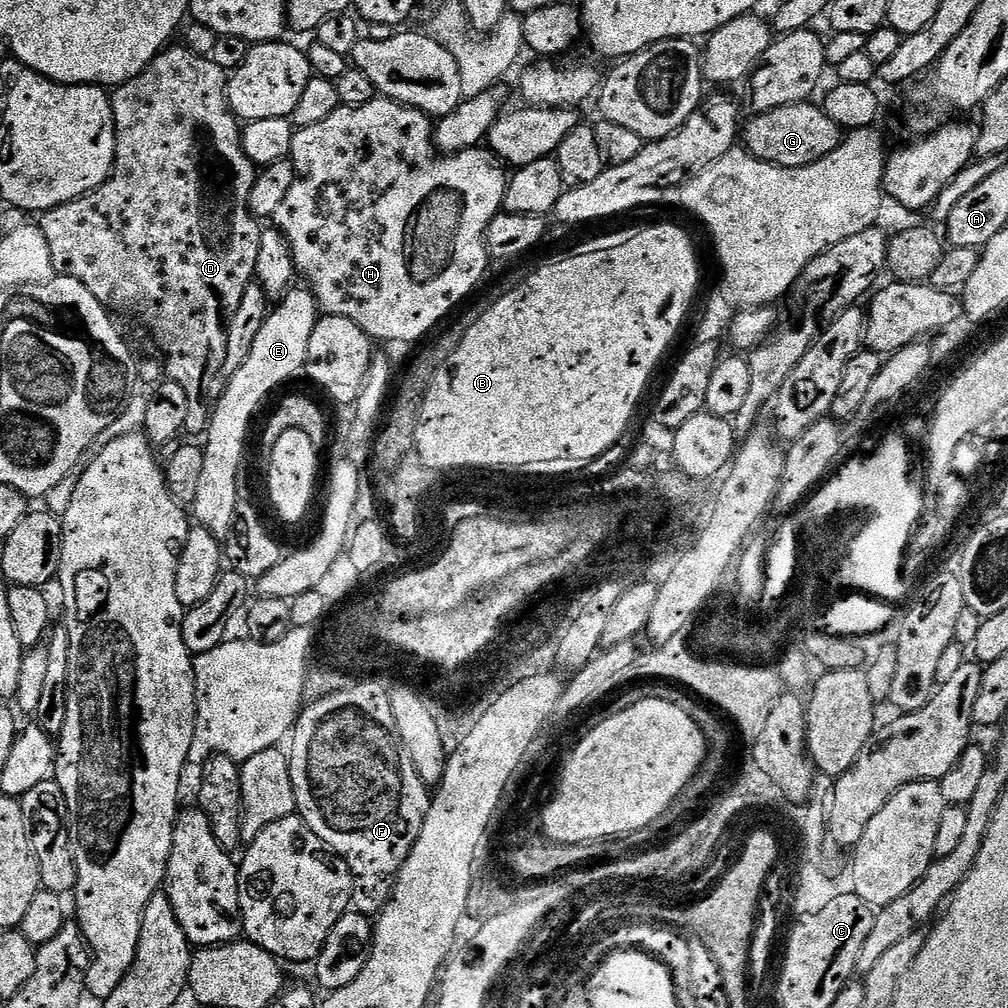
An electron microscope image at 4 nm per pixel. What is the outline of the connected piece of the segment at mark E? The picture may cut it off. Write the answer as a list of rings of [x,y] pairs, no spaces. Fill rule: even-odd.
[[[293,286],[288,293],[269,311],[268,320],[258,330],[246,362],[238,366],[233,376],[227,377],[224,393],[210,412],[208,431],[203,441],[204,461],[202,462],[202,482],[198,482],[198,498],[190,505],[191,515],[199,527],[210,530],[218,538],[227,538],[234,526],[238,507],[236,483],[240,480],[240,463],[244,460],[244,443],[248,440],[248,427],[256,416],[256,411],[264,404],[264,399],[279,384],[287,382],[291,376],[305,371],[308,362],[310,334],[318,319],[318,305],[311,291],[304,286]]]

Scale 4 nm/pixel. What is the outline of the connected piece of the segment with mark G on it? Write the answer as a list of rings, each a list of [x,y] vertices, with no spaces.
[[[819,103],[791,104],[778,110],[758,112],[742,124],[742,144],[757,160],[777,164],[779,168],[810,166],[840,145],[842,129],[832,121]]]

